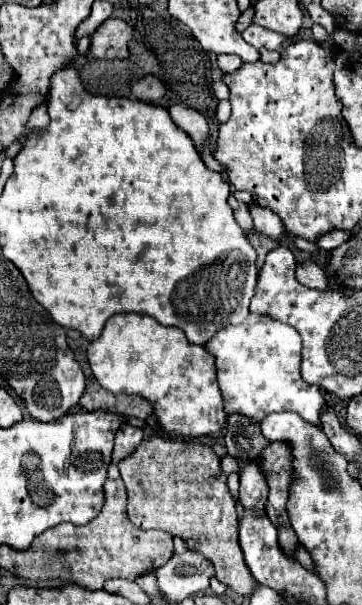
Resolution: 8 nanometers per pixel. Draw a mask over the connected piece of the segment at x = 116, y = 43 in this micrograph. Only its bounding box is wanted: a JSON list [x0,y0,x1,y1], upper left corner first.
[91,18,133,58]

